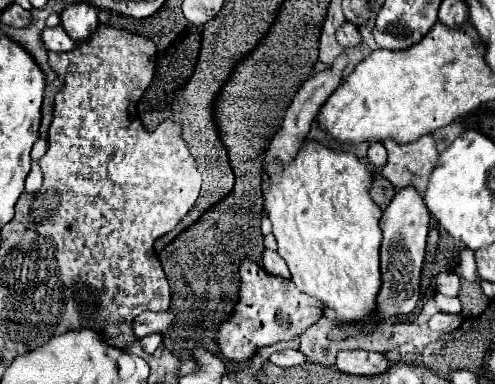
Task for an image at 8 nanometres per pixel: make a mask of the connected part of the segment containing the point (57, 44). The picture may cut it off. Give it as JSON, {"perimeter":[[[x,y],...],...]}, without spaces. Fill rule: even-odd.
{"perimeter":[[[62,26],[44,28],[44,32],[42,32],[42,42],[44,42],[46,50],[54,50],[54,52],[68,52],[68,50],[72,50],[74,44],[76,44]]]}

